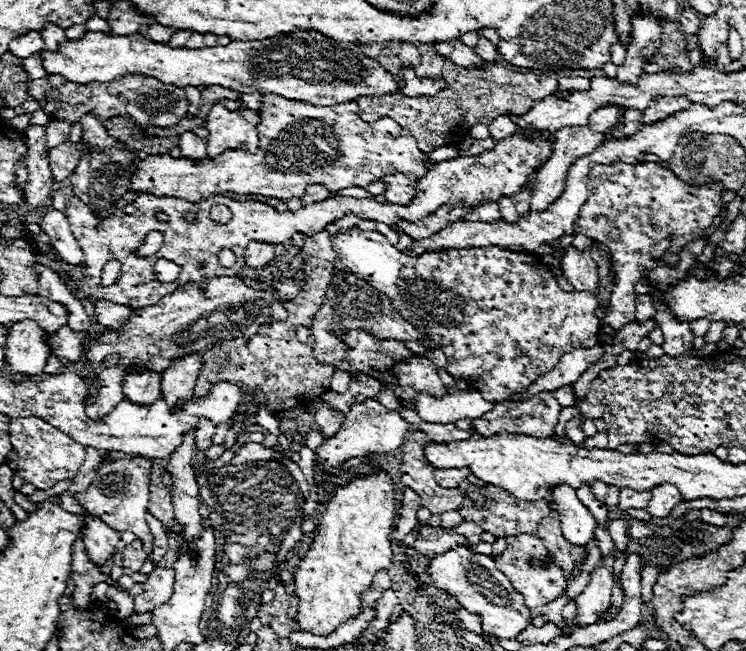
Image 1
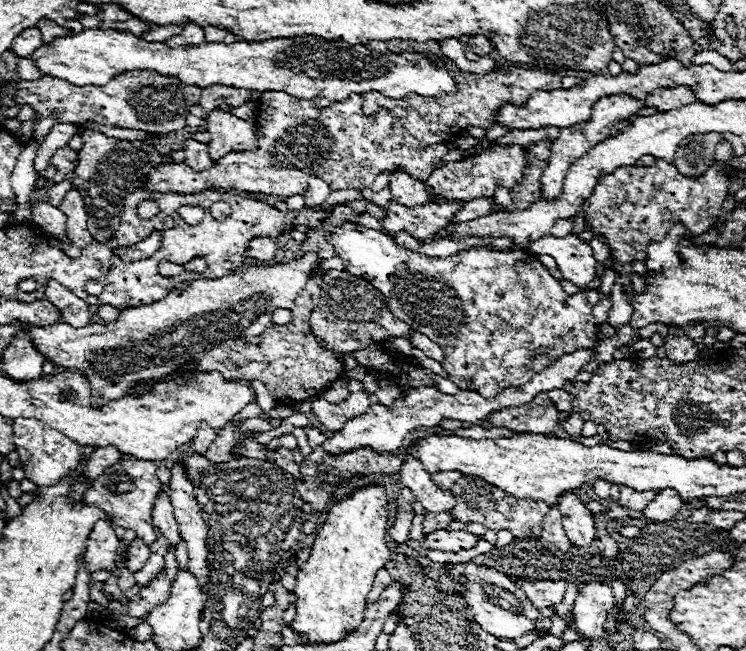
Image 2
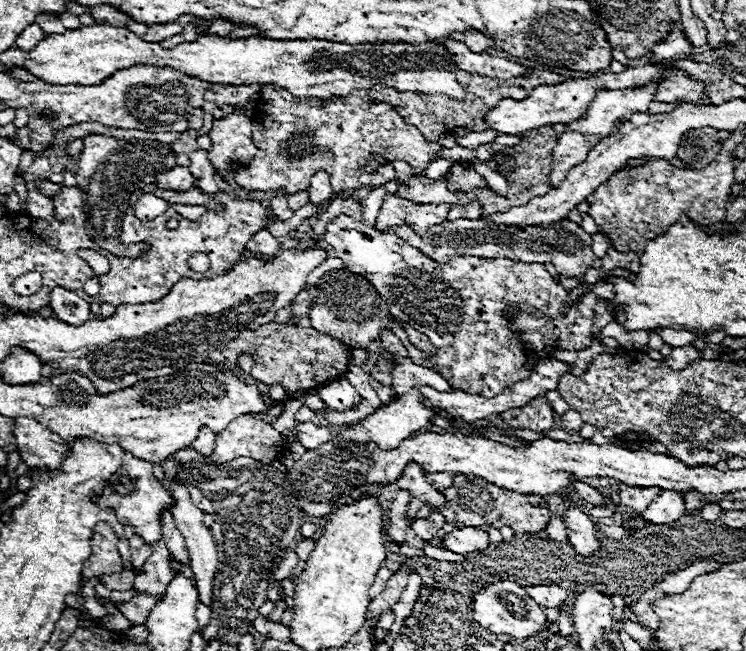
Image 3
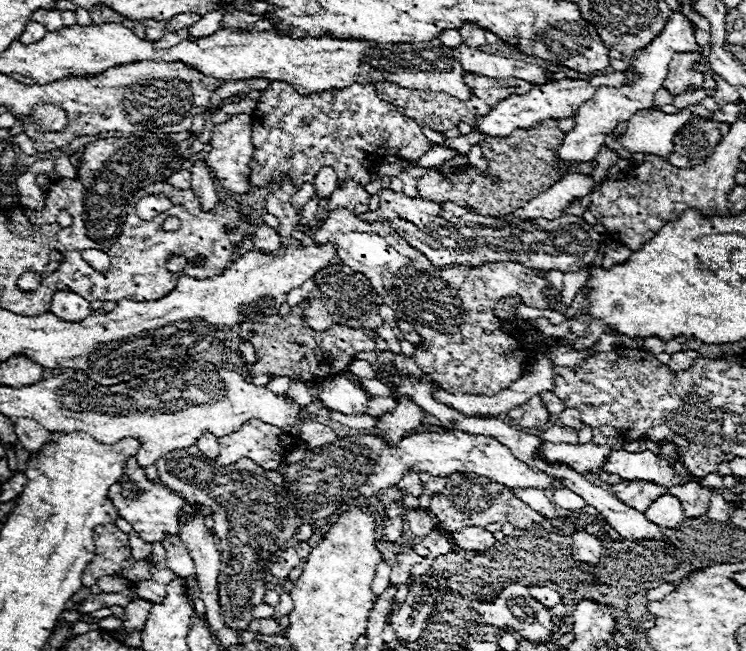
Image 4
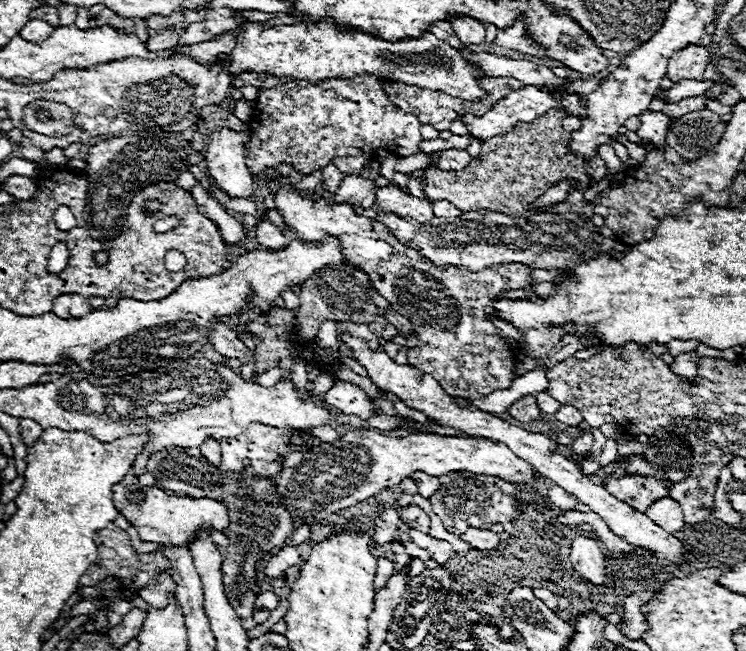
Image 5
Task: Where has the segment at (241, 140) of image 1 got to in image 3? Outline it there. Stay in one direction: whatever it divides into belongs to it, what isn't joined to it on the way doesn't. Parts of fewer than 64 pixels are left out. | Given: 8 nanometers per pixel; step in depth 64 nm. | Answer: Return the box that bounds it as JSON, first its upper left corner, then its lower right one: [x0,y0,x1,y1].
[208,114,258,188]

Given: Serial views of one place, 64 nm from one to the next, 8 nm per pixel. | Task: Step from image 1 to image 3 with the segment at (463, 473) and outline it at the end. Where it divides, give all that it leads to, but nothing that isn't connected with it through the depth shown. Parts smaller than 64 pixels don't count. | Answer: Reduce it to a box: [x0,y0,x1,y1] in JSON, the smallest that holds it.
[426,474,456,492]

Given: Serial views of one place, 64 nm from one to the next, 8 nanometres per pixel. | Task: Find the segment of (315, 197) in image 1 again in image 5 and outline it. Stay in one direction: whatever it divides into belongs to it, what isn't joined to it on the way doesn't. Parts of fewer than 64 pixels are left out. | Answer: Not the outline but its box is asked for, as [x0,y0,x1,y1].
[322,164,344,192]

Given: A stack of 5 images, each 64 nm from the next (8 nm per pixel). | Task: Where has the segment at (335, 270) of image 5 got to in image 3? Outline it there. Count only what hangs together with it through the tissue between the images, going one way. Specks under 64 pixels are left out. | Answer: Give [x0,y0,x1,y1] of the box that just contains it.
[308,268,390,350]

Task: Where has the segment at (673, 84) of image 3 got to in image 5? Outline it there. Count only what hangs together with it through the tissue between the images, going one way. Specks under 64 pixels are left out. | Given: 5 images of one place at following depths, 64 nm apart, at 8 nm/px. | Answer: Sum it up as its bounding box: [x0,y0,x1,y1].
[668,46,708,82]

